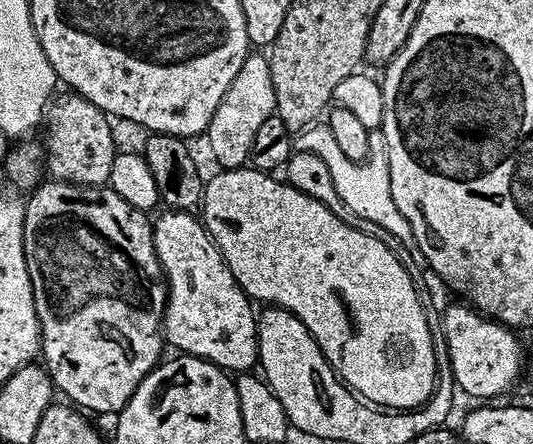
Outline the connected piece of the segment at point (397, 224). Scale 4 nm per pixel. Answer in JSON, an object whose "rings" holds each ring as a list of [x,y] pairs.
{"rings":[[[316,125],[308,127],[306,131],[298,132],[294,136],[293,147],[295,151],[308,151],[321,157],[321,161],[325,161],[341,201],[345,201],[345,205],[349,205],[349,209],[353,209],[357,217],[366,217],[368,221],[389,229],[389,233],[395,234],[405,244],[405,249],[409,249],[409,253],[419,255],[419,246],[413,237],[413,229],[393,201],[393,193],[389,185],[389,157],[382,146],[372,146],[368,157],[359,163],[345,157],[328,126]]]}

